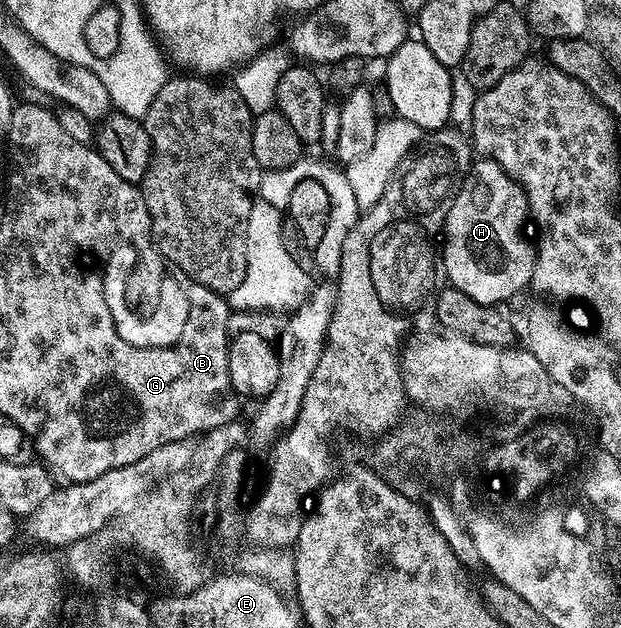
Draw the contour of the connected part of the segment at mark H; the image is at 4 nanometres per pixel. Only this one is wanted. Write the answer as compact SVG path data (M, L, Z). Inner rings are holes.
M478 159L469 166L468 172L462 182L462 189L456 195L456 203L452 203L452 211L448 213L446 220L446 228L444 230L444 240L440 245L440 265L444 270L444 277L446 277L453 288L464 291L464 295L468 295L472 299L476 299L476 303L484 303L485 305L502 305L506 303L509 297L514 297L522 288L527 288L530 285L530 280L534 274L534 254L536 252L535 246L530 245L522 238L522 224L527 224L528 210L526 207L526 196L521 187L515 183L508 174L500 167L500 163L491 161L489 159Z

